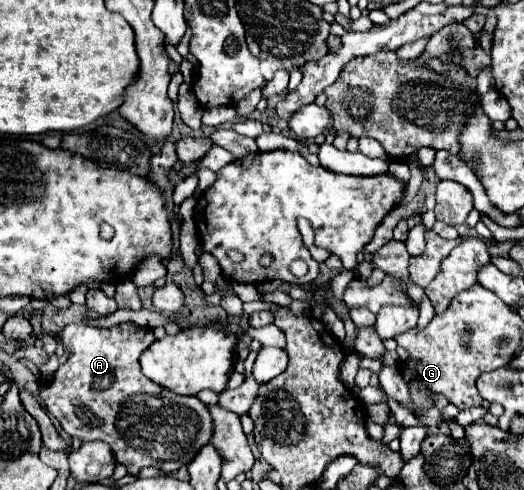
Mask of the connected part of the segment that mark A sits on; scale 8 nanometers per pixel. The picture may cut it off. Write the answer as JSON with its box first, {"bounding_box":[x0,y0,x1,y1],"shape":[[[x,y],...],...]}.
{"bounding_box":[39,320,213,474],"shape":[[[85,320],[69,324],[63,330],[63,346],[71,350],[71,356],[57,370],[55,380],[39,392],[39,398],[45,404],[47,412],[59,420],[61,428],[69,436],[79,438],[83,442],[107,442],[113,450],[115,460],[123,464],[129,474],[139,474],[139,470],[147,466],[159,468],[167,474],[177,472],[181,466],[187,466],[199,454],[199,450],[211,442],[213,436],[213,418],[209,414],[209,408],[197,396],[177,396],[143,376],[139,368],[139,356],[153,342],[153,330],[137,326],[133,322],[125,322],[111,328],[89,326],[85,324]]]}

